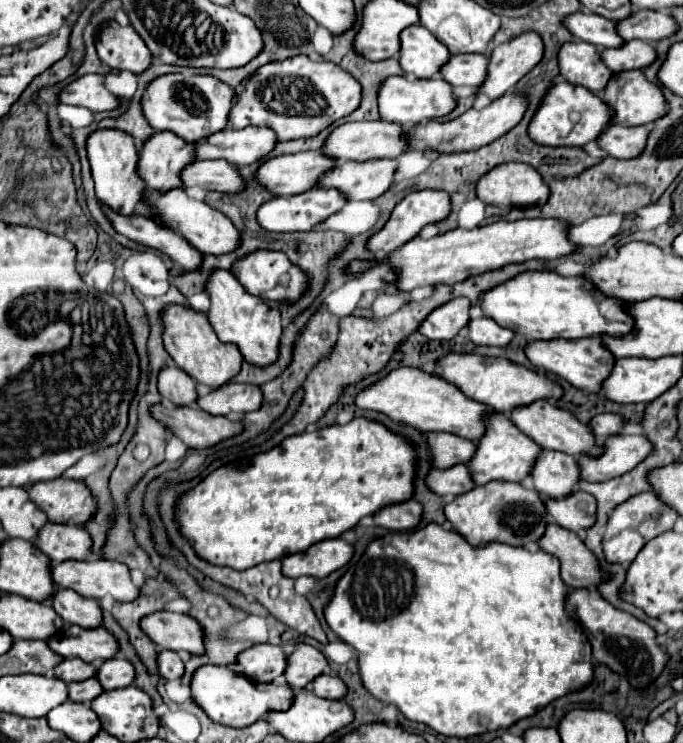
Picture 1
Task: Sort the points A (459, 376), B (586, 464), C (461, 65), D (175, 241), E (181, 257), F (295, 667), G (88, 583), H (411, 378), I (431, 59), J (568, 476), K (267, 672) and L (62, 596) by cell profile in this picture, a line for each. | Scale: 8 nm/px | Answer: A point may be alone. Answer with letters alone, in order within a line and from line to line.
A
B
C
D E
F
G
H
I
J
K
L

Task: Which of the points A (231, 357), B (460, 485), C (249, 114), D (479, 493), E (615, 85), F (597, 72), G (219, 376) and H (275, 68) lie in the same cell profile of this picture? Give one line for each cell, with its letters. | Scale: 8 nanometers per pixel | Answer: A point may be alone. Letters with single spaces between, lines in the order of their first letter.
A G
B
C H
D
E
F

